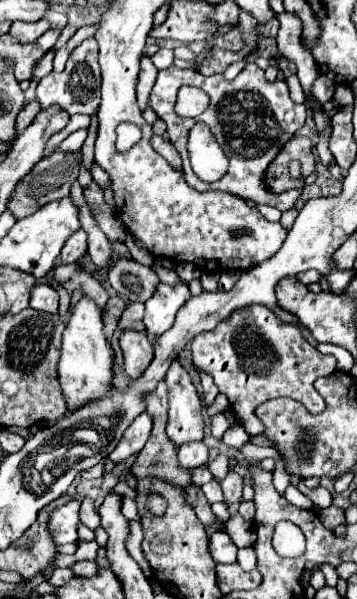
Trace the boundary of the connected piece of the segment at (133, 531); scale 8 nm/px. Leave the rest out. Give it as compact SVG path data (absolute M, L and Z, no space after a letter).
M132 521L130 523L130 537L128 537L128 553L136 559L143 573L149 578L152 576L152 570L146 557L144 557L144 553L142 553L142 541L144 541L142 525L138 521Z

